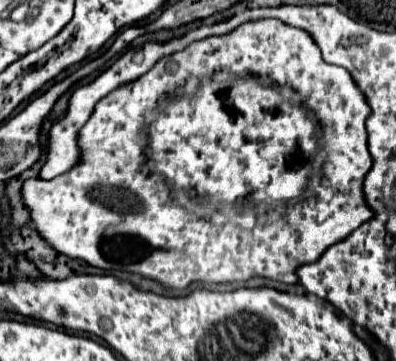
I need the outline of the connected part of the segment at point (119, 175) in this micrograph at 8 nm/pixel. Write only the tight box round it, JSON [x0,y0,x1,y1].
[22,18,374,294]

